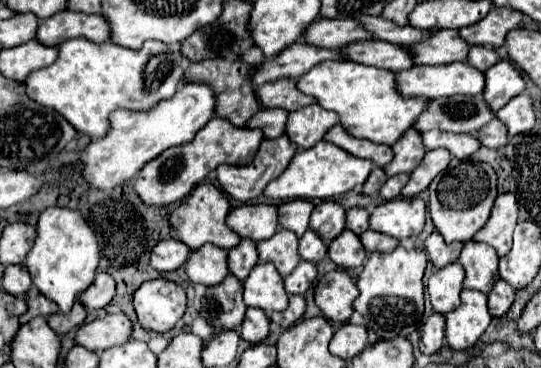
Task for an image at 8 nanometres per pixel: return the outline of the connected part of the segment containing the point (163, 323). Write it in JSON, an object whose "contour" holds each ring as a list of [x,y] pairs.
{"contour":[[[147,280],[133,294],[139,324],[145,330],[169,332],[185,312],[185,290],[169,280]]]}

